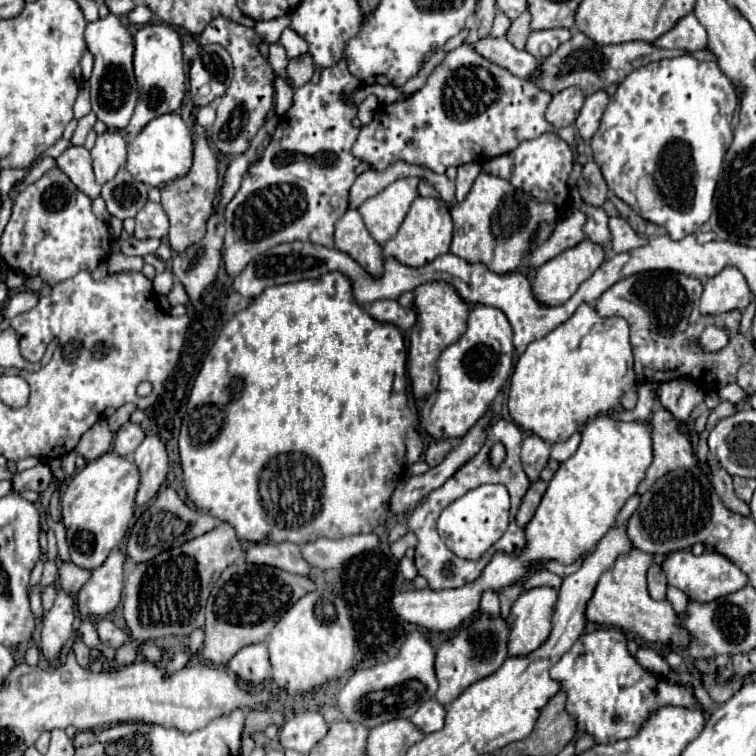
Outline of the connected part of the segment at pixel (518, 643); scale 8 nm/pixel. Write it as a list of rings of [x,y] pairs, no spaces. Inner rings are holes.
[[[551,586],[531,588],[515,600],[511,614],[507,618],[511,632],[513,632],[513,636],[509,636],[509,654],[513,654],[513,656],[529,654],[547,640],[547,636],[551,634],[551,618],[553,618],[555,602],[557,602],[557,590]]]

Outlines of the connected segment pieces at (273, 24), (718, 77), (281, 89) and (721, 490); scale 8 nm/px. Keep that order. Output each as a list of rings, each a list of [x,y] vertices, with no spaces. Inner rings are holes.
[[[287,14],[287,16],[275,18],[275,20],[257,22],[257,24],[255,24],[255,30],[257,30],[257,34],[259,34],[259,36],[261,36],[265,42],[273,44],[273,42],[277,42],[277,40],[279,40],[281,32],[283,32],[283,30],[289,26],[289,20],[291,20],[291,16]]]
[[[681,56],[671,60],[649,62],[637,68],[637,72],[631,72],[609,100],[601,118],[601,126],[591,138],[593,160],[599,164],[609,192],[627,202],[635,212],[641,212],[645,220],[657,226],[665,226],[673,240],[679,240],[681,236],[699,230],[701,224],[709,220],[717,178],[723,168],[727,146],[733,140],[731,118],[735,106],[735,88],[715,62],[699,62],[691,56]],[[641,178],[647,178],[651,190],[655,192],[655,206],[647,212],[639,208],[635,196]]]
[[[277,78],[275,80],[275,112],[283,116],[291,106],[293,106],[293,90],[289,90],[289,86],[281,78]]]
[[[709,460],[709,466],[711,466],[711,482],[721,498],[721,502],[725,504],[727,510],[743,516],[743,518],[751,518],[751,510],[749,506],[737,498],[735,490],[733,490],[733,482],[731,482],[731,476],[715,462],[715,460]]]

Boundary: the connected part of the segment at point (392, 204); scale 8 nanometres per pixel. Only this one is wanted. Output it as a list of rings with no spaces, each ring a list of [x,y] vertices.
[[[419,176],[399,178],[377,196],[363,202],[359,212],[377,244],[383,246],[389,238],[397,234],[411,202],[417,198],[419,182]]]

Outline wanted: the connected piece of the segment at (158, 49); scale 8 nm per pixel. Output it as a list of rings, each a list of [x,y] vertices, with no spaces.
[[[147,24],[133,34],[133,42],[135,42],[133,66],[135,66],[135,80],[141,98],[135,106],[133,120],[125,130],[129,136],[137,134],[153,118],[167,112],[177,112],[181,108],[181,100],[185,96],[185,82],[187,82],[183,70],[183,56],[181,56],[181,38],[171,26]]]

